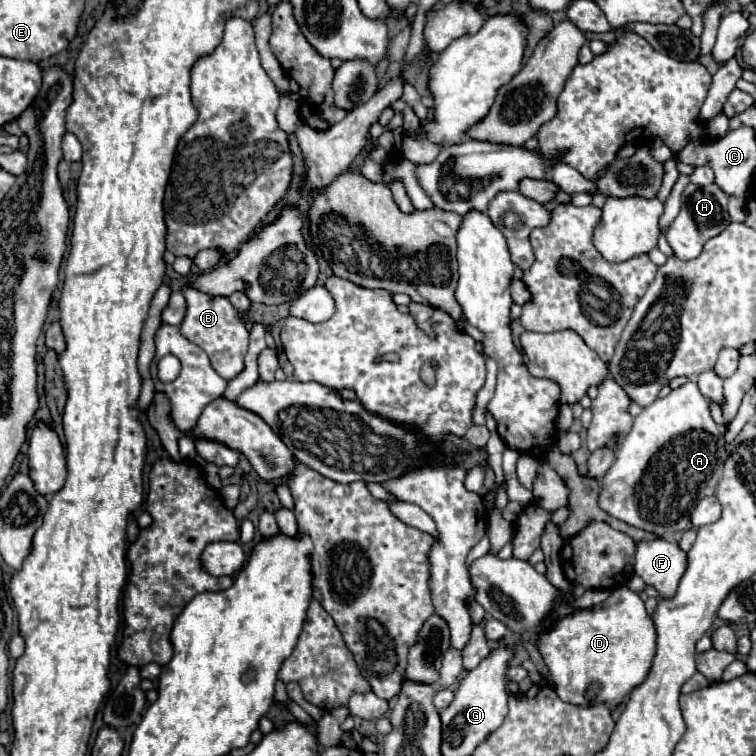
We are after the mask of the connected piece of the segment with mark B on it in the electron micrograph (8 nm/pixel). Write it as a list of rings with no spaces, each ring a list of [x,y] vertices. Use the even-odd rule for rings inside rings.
[[[191,286],[185,288],[183,294],[187,300],[187,314],[183,324],[179,326],[181,334],[209,356],[211,366],[221,378],[235,378],[243,370],[243,356],[249,346],[249,330],[245,328],[245,322],[239,318],[237,310],[225,296],[209,296]]]

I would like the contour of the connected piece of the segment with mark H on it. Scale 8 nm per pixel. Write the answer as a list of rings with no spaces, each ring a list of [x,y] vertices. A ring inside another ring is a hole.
[[[689,184],[683,192],[681,212],[671,222],[671,226],[667,226],[665,236],[667,236],[667,242],[673,248],[673,254],[689,260],[689,258],[695,258],[697,254],[701,254],[703,244],[709,238],[723,232],[729,222],[731,222],[731,218],[729,218],[729,212],[727,212],[727,194],[717,184],[709,184],[709,186]]]

